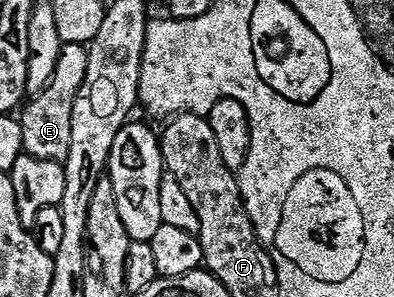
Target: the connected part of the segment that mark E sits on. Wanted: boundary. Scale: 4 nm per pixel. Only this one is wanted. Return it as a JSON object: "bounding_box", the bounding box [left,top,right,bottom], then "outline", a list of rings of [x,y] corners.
{"bounding_box":[20,45,88,162],"outline":[[[63,45],[60,59],[56,59],[56,71],[52,71],[48,87],[44,87],[44,91],[37,94],[21,110],[23,113],[20,113],[20,122],[23,127],[25,156],[66,162],[68,151],[72,151],[72,107],[76,107],[76,95],[80,95],[84,75],[88,75],[87,46]]]}

